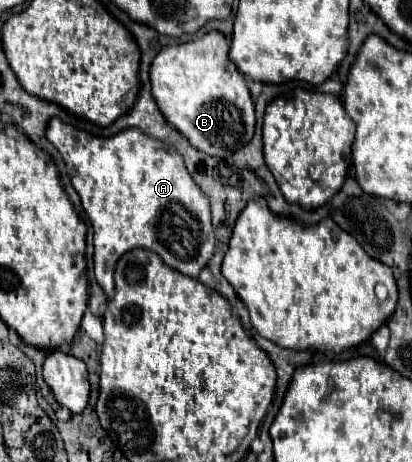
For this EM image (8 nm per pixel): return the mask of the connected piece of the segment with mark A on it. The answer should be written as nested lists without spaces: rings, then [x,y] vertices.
[[[53,117],[49,121],[47,139],[59,149],[67,165],[71,183],[75,191],[79,193],[83,209],[93,225],[95,279],[103,287],[109,299],[113,297],[113,271],[115,271],[117,259],[123,253],[137,249],[137,247],[157,253],[169,267],[185,273],[187,277],[199,275],[199,271],[207,265],[207,261],[211,259],[215,251],[215,235],[211,227],[209,199],[195,185],[193,177],[189,175],[183,163],[183,157],[173,147],[141,133],[141,129],[123,129],[117,135],[107,137],[107,139],[91,137],[85,131],[63,123],[59,117]]]

